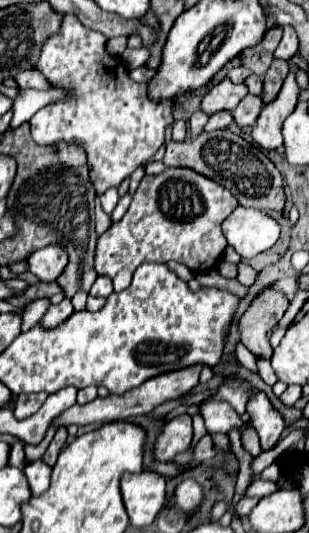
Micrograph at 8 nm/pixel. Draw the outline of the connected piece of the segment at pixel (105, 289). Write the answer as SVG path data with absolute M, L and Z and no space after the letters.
M97 276L97 280L93 282L93 286L89 290L91 296L105 296L105 298L111 292L113 292L113 286L111 286L111 278L107 278L107 276Z

